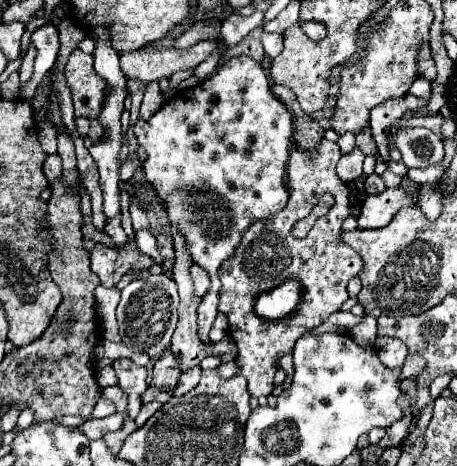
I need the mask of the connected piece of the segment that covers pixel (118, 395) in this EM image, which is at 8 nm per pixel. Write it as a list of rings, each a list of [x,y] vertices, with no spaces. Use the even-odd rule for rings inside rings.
[[[114,385],[114,387],[106,387],[106,389],[102,389],[102,397],[106,397],[106,399],[114,401],[114,403],[116,403],[116,407],[118,407],[118,411],[126,411],[128,395],[122,391],[122,387],[120,387],[120,385]]]

